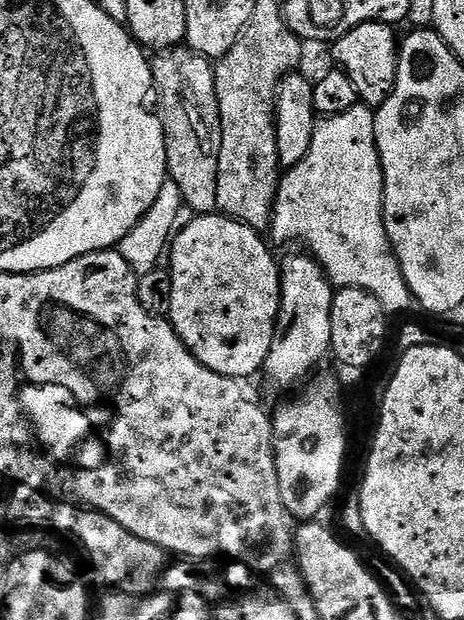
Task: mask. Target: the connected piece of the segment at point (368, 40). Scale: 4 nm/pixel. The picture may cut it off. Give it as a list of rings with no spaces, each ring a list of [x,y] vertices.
[[[362,23],[357,25],[349,33],[345,33],[340,39],[334,40],[335,59],[338,66],[349,77],[349,81],[353,81],[353,89],[357,89],[360,100],[366,106],[377,109],[391,95],[391,90],[395,88],[395,78],[399,72],[399,44],[400,40],[395,39],[396,28],[390,23]]]

